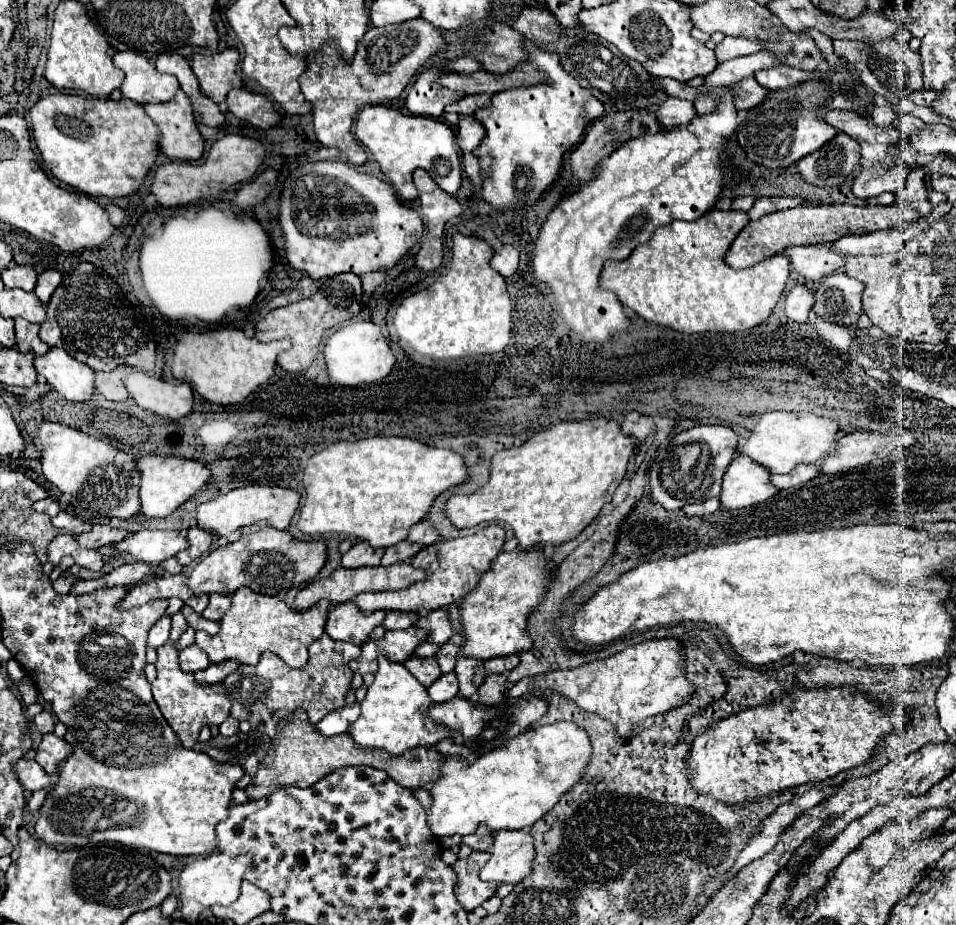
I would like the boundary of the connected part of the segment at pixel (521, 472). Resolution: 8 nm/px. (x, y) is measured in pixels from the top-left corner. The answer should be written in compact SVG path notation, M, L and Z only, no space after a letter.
M593 418L583 422L559 422L537 434L525 444L509 450L501 450L493 458L491 480L473 494L455 494L445 506L447 518L457 528L473 528L481 522L499 522L513 528L519 548L527 550L535 544L557 546L573 540L581 534L591 520L595 520L605 504L613 500L615 490L625 480L629 460L637 454L637 442L633 436L621 432L621 424L615 420Z

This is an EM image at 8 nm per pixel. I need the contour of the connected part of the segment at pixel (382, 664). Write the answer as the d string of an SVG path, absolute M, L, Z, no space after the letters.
M379 656L379 670L375 674L375 682L369 686L365 700L361 702L361 716L351 726L349 734L361 746L383 748L393 756L403 754L409 748L417 746L435 746L443 738L455 736L447 726L433 722L429 718L431 698L427 696L427 688L405 670L403 664L391 662L385 656Z

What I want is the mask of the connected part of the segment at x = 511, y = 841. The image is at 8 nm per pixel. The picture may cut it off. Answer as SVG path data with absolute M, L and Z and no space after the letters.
M499 830L495 832L495 842L491 846L491 860L483 866L479 876L487 882L521 882L531 874L531 862L535 858L535 846L533 846L533 836L529 830Z

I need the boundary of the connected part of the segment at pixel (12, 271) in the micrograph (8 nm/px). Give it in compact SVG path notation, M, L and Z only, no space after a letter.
M11 264L3 274L1 274L1 280L5 284L5 288L21 288L25 292L33 292L35 284L37 284L37 272L33 266L25 264L25 266L19 266L19 264Z

